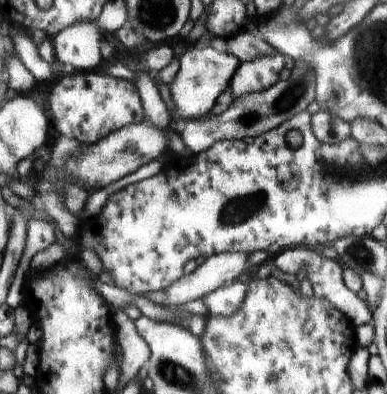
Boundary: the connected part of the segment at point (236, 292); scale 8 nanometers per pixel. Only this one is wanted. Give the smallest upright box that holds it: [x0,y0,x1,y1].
[202,279,247,317]

